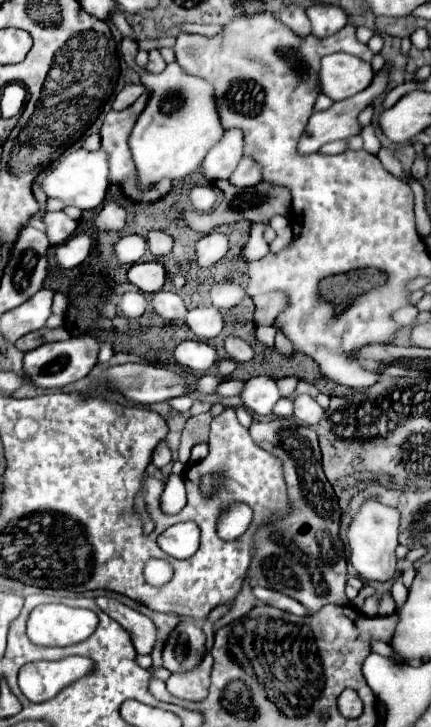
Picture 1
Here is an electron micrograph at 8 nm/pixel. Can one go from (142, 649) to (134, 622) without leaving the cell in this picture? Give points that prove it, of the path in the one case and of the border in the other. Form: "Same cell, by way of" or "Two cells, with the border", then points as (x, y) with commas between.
Same cell, by way of (147, 630)

